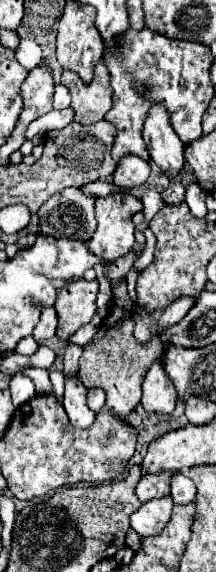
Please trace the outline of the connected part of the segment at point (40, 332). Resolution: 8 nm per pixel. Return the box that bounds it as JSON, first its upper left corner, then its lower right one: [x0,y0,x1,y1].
[32,307,57,341]

